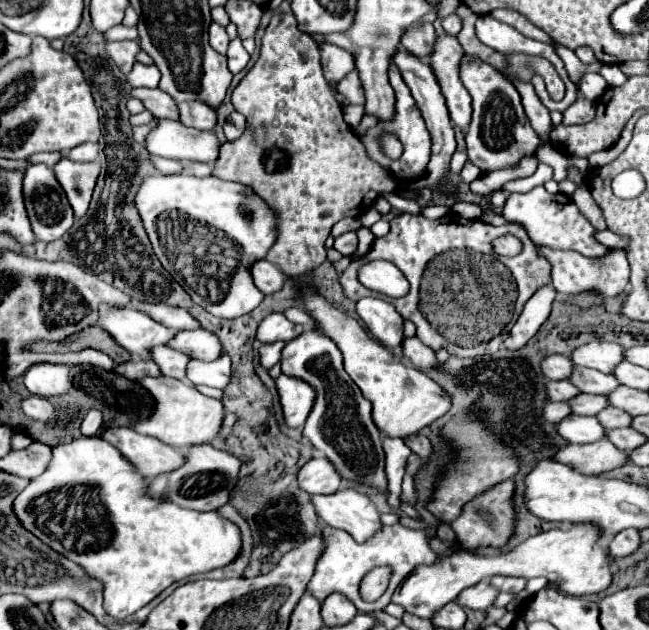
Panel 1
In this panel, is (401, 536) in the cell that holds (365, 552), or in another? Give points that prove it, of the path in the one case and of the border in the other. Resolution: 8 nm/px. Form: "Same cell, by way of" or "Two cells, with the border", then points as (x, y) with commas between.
Same cell, by way of (385, 549)

